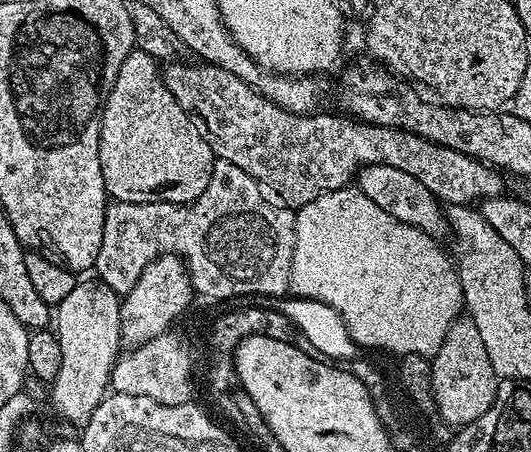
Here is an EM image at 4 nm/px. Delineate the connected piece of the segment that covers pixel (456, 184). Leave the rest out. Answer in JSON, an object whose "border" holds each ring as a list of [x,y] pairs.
{"border":[[[206,62],[175,63],[168,63],[162,69],[165,86],[169,86],[169,94],[177,98],[177,106],[188,112],[191,119],[203,129],[203,134],[211,149],[215,151],[216,157],[225,162],[233,162],[233,166],[241,166],[245,174],[249,174],[272,197],[278,198],[292,210],[305,207],[321,194],[348,187],[356,179],[359,169],[368,168],[371,164],[397,166],[397,170],[413,174],[413,178],[417,178],[421,186],[428,188],[436,200],[447,206],[471,206],[476,202],[490,200],[492,196],[498,196],[504,191],[503,180],[499,177],[502,175],[491,165],[484,164],[482,160],[474,160],[472,156],[466,156],[457,150],[449,150],[445,146],[429,142],[412,132],[400,128],[386,128],[380,124],[356,122],[346,115],[297,116],[294,112],[286,112],[273,102],[263,99],[254,88],[241,82],[237,74],[229,74],[229,70],[221,66]]]}

